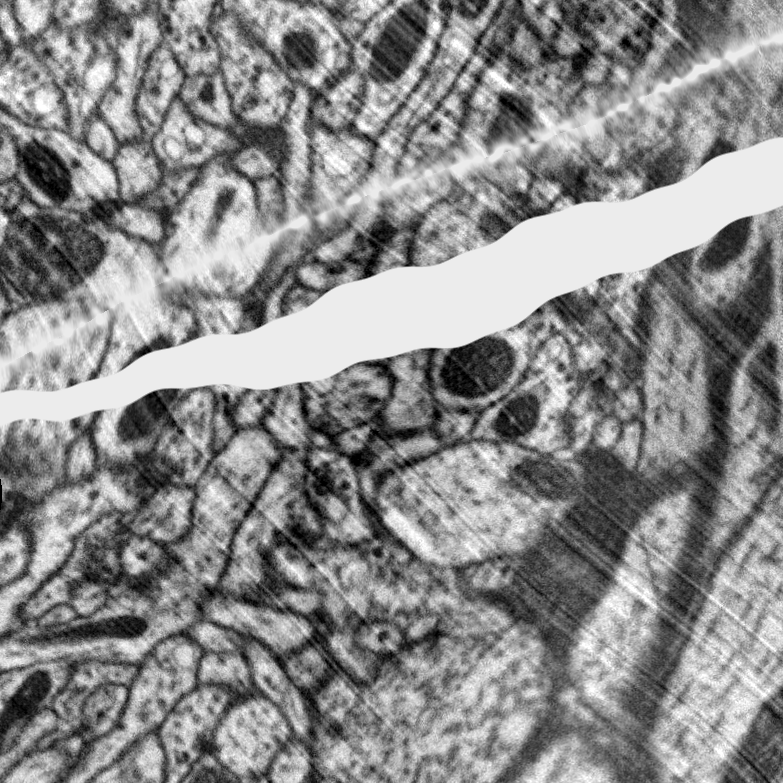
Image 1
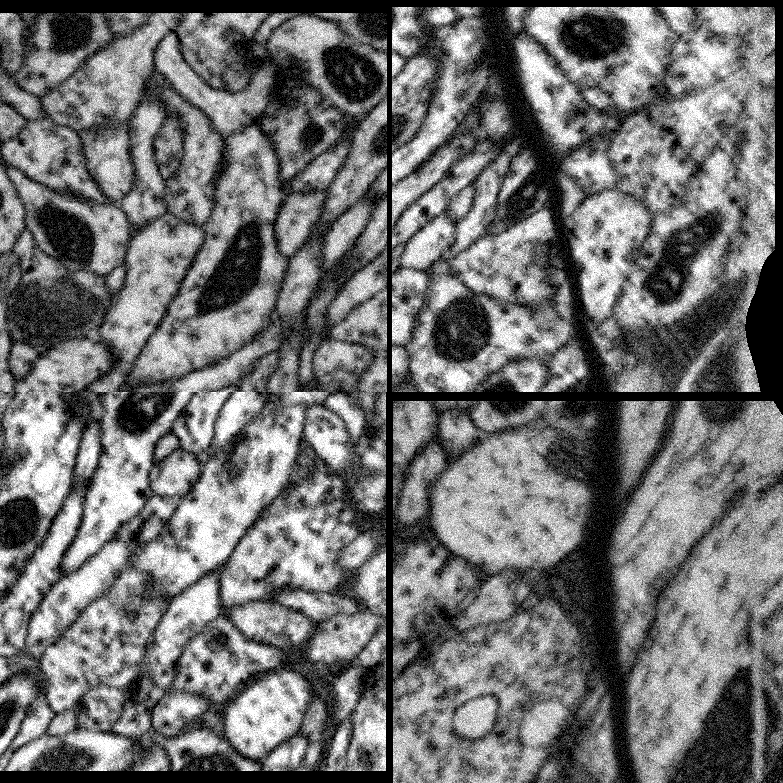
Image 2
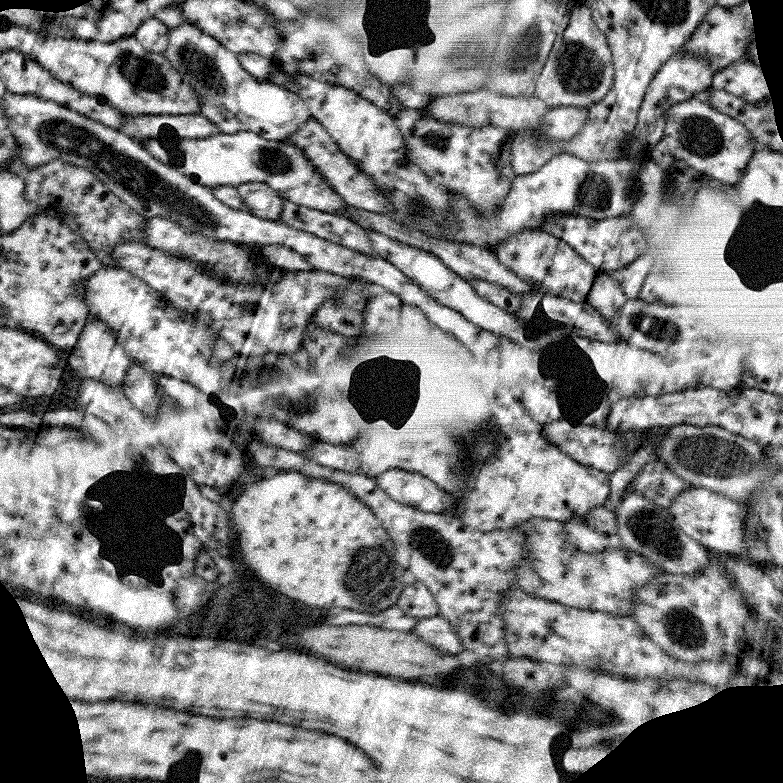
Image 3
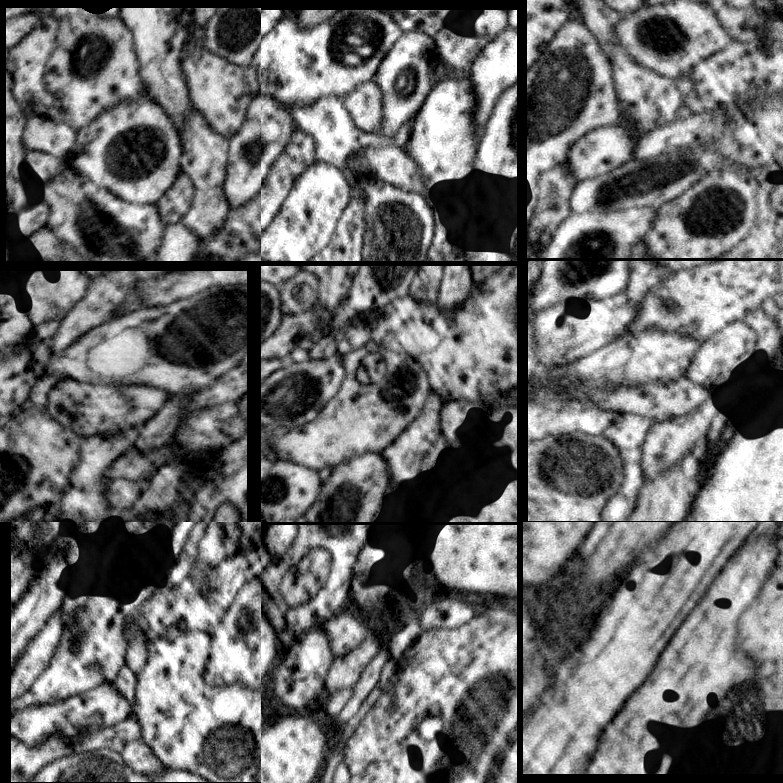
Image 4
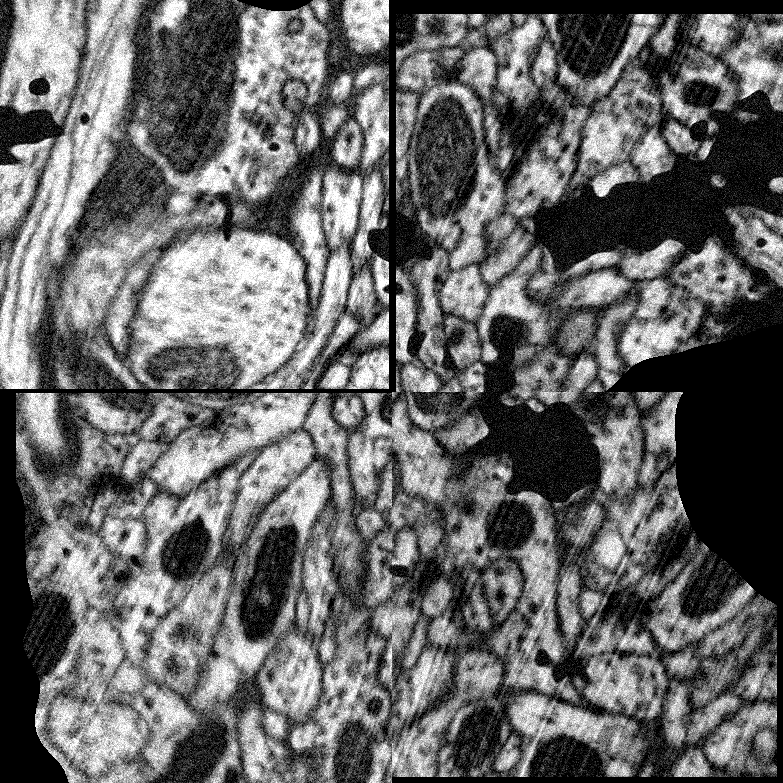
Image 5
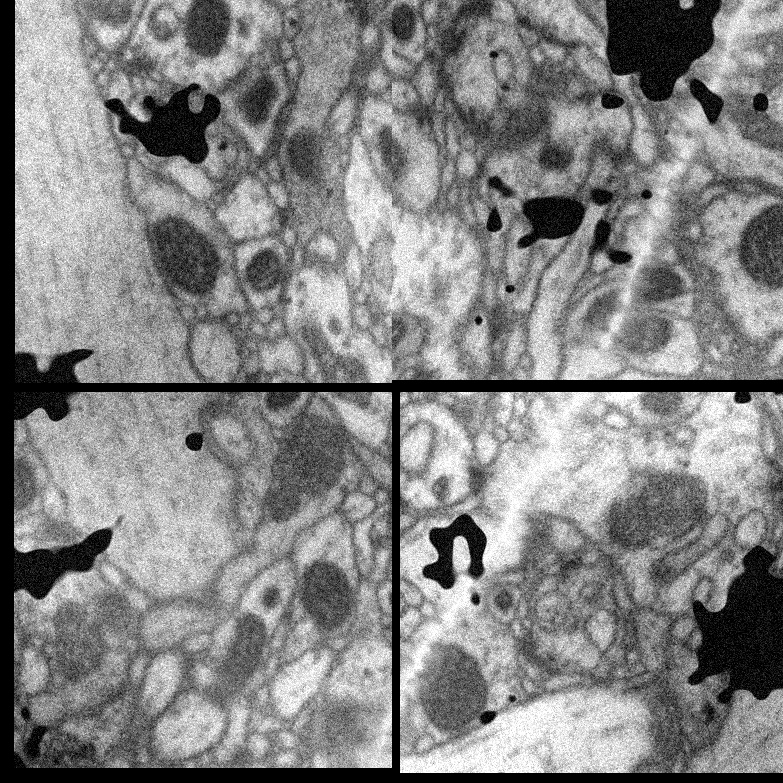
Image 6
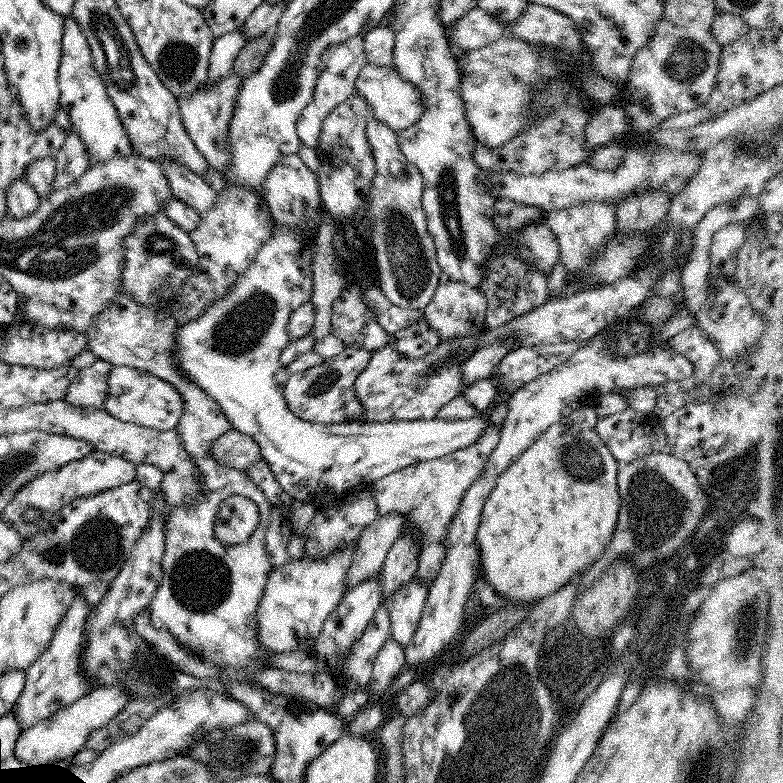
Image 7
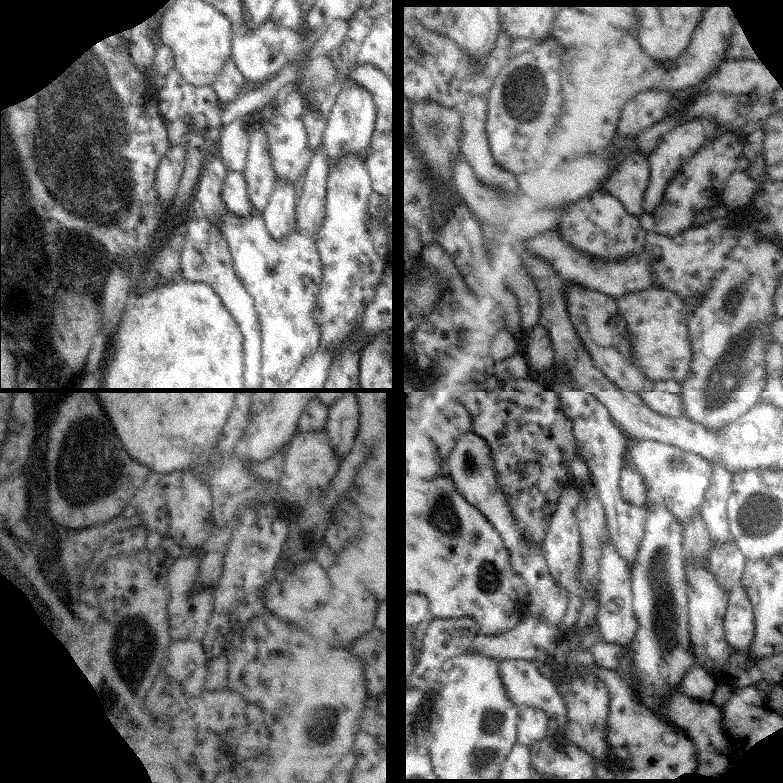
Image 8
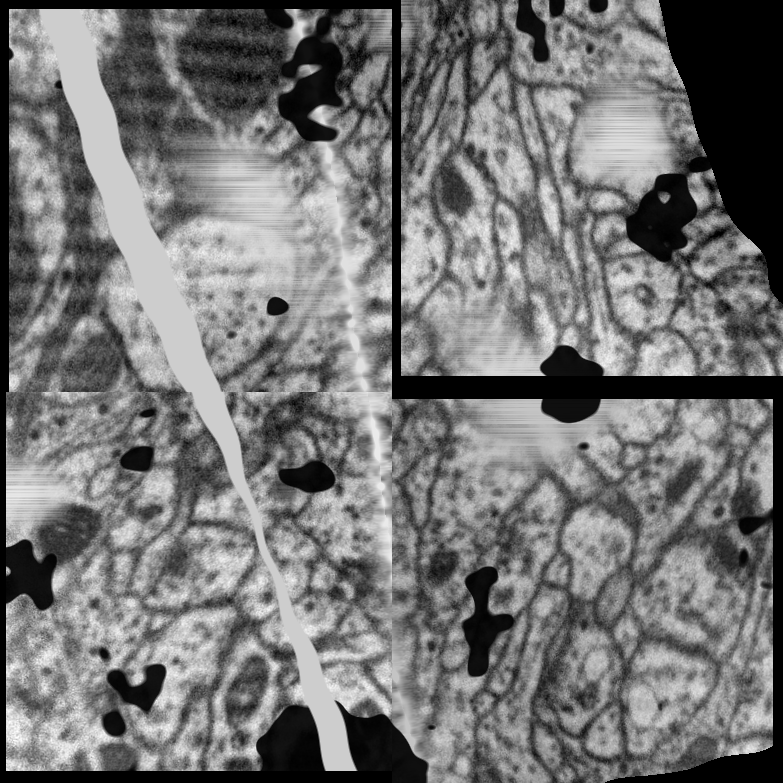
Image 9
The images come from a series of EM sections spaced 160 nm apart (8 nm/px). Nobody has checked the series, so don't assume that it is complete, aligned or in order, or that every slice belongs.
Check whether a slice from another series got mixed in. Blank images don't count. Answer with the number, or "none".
6

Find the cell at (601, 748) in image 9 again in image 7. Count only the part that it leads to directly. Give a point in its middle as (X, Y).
(229, 10)

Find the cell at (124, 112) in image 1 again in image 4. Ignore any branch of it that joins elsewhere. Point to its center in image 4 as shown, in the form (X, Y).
(107, 291)

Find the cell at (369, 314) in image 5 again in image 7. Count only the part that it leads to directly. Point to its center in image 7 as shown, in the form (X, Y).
(369, 554)

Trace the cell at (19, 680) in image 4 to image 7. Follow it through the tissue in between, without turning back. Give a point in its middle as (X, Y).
(0, 698)

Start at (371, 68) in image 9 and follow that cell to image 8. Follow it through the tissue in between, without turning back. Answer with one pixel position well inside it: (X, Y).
(232, 144)

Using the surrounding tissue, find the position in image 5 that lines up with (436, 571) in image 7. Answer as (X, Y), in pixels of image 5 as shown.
(324, 229)

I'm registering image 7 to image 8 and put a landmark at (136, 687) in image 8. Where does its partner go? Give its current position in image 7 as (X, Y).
(762, 331)

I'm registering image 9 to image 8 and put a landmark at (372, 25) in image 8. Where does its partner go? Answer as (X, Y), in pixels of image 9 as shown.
(506, 1)

